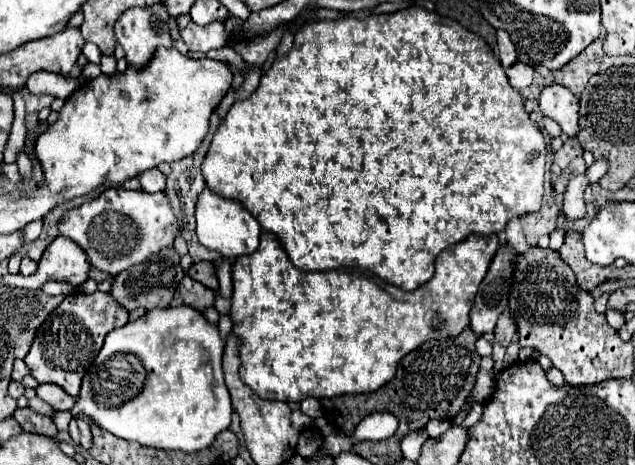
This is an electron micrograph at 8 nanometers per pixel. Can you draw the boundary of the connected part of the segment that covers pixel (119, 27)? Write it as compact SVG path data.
M162 4L126 10L118 18L114 32L120 46L124 48L128 66L136 70L148 66L156 48L172 46L168 32L168 12Z

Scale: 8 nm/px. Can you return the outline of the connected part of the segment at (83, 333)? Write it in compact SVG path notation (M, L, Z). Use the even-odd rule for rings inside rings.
M94 292L94 294L70 294L62 300L62 304L44 320L44 326L38 328L32 348L26 354L24 362L30 368L30 374L40 382L52 382L62 386L72 398L78 398L82 378L86 376L88 368L96 360L104 336L120 328L128 322L128 310L120 306L112 294Z

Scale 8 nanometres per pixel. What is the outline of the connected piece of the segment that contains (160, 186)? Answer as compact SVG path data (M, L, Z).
M158 168L146 170L144 174L138 176L138 180L144 192L164 192L166 190L166 176Z

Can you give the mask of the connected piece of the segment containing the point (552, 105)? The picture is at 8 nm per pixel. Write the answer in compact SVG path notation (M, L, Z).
M550 84L540 94L540 110L544 116L552 118L566 136L574 138L580 130L578 126L578 98L560 84Z

